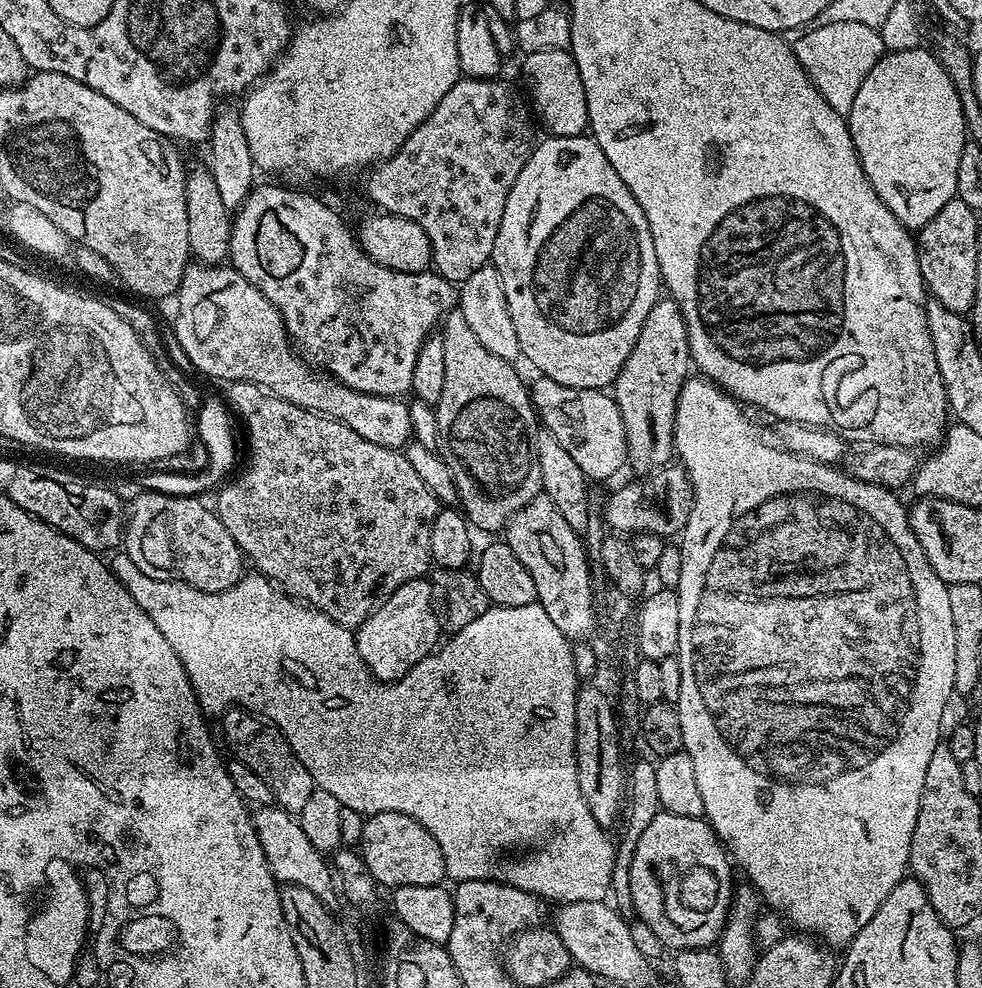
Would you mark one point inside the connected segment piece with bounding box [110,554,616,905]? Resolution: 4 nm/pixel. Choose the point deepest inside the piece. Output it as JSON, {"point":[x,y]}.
{"point":[477,742]}

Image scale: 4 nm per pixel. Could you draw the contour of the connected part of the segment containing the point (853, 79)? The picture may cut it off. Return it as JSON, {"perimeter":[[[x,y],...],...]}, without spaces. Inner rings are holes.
{"perimeter":[[[857,22],[831,23],[830,26],[819,27],[818,30],[801,31],[794,40],[796,57],[806,70],[806,74],[814,82],[818,94],[838,110],[838,114],[847,117],[850,106],[854,106],[854,98],[858,95],[858,86],[866,79],[866,74],[874,70],[874,66],[884,57],[886,45],[875,28]]]}

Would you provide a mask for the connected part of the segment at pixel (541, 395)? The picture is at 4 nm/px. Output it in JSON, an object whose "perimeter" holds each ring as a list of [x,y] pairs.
{"perimeter":[[[548,376],[531,381],[530,395],[539,423],[570,453],[570,458],[582,466],[589,481],[608,480],[628,458],[626,430],[616,401],[607,391],[598,388],[571,388],[554,382]]]}

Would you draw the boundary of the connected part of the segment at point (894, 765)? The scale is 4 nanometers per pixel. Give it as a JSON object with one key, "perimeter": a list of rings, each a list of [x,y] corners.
{"perimeter":[[[696,374],[696,375],[693,375],[693,376],[692,376],[692,377],[691,377],[691,378],[689,378],[689,379],[687,379],[687,380],[685,380],[685,382],[684,382],[684,385],[683,385],[683,386],[682,386],[682,390],[681,390],[681,391],[680,391],[680,397],[679,397],[679,398],[678,398],[678,406],[677,406],[677,407],[676,407],[676,429],[675,429],[675,430],[674,430],[674,452],[675,452],[675,455],[676,455],[676,456],[677,456],[677,457],[678,457],[678,460],[679,460],[679,456],[680,456],[680,460],[681,460],[681,461],[680,461],[680,460],[679,460],[679,463],[680,463],[680,464],[681,464],[681,465],[682,465],[682,467],[683,467],[683,469],[684,469],[684,471],[685,471],[685,472],[687,472],[687,474],[688,474],[688,480],[689,480],[689,482],[690,482],[690,483],[692,483],[692,509],[691,509],[691,510],[690,510],[690,514],[689,514],[689,515],[688,515],[688,521],[687,521],[687,522],[686,522],[686,526],[685,526],[685,527],[684,527],[684,530],[683,530],[683,533],[682,533],[682,535],[681,535],[681,536],[680,536],[680,537],[679,537],[679,540],[680,540],[680,539],[681,539],[681,540],[680,540],[680,541],[679,541],[679,540],[678,540],[678,547],[679,547],[679,550],[680,550],[680,553],[681,553],[681,554],[682,554],[682,578],[678,578],[678,586],[677,586],[677,587],[676,587],[676,589],[675,589],[675,592],[676,592],[676,593],[677,593],[677,594],[678,594],[678,610],[679,610],[679,611],[680,611],[680,629],[679,629],[679,630],[678,630],[678,646],[677,646],[677,647],[676,647],[676,655],[677,655],[677,656],[679,656],[679,658],[680,658],[680,665],[681,665],[681,666],[682,666],[682,690],[678,690],[678,698],[677,698],[677,699],[676,699],[676,702],[675,702],[675,705],[674,705],[674,707],[675,707],[675,709],[676,709],[676,713],[677,713],[677,714],[678,714],[678,722],[679,722],[679,723],[680,723],[680,725],[681,725],[681,726],[682,726],[682,742],[683,742],[683,743],[684,743],[684,747],[683,747],[683,749],[682,749],[682,751],[684,751],[684,752],[685,752],[685,753],[686,753],[686,754],[690,754],[690,758],[691,758],[691,759],[692,759],[692,761],[693,761],[693,762],[694,762],[694,774],[695,774],[695,776],[696,776],[696,778],[697,778],[697,781],[698,781],[698,791],[700,791],[700,792],[701,792],[701,793],[702,793],[702,806],[703,806],[703,807],[704,807],[704,816],[705,816],[705,817],[706,817],[706,819],[707,819],[707,821],[708,821],[708,823],[709,823],[709,824],[711,824],[711,826],[712,826],[712,830],[713,830],[713,833],[714,833],[714,836],[715,836],[715,839],[717,839],[717,838],[718,838],[718,839],[720,839],[720,840],[721,840],[721,842],[722,842],[722,843],[724,843],[724,844],[725,844],[725,846],[726,846],[726,847],[724,847],[724,848],[725,848],[725,849],[727,849],[727,851],[728,851],[728,852],[729,852],[729,853],[730,853],[730,856],[731,856],[731,859],[732,859],[732,860],[733,860],[733,861],[735,861],[735,860],[737,860],[737,862],[738,862],[738,863],[740,863],[740,868],[741,868],[741,870],[742,870],[742,871],[744,871],[744,872],[745,872],[745,874],[746,874],[746,875],[748,875],[748,880],[747,880],[747,883],[748,883],[748,884],[749,884],[749,885],[751,885],[751,887],[753,887],[753,888],[755,888],[755,889],[756,889],[756,891],[757,891],[757,893],[758,893],[758,895],[759,895],[759,897],[760,897],[760,899],[761,899],[761,901],[763,901],[763,903],[764,903],[764,904],[765,904],[765,905],[767,905],[767,907],[768,907],[768,908],[769,908],[769,909],[771,909],[771,911],[774,911],[774,912],[779,912],[779,913],[780,913],[780,915],[782,915],[782,916],[783,916],[783,917],[784,917],[784,919],[785,919],[785,921],[787,921],[787,923],[788,923],[788,924],[789,924],[789,925],[791,925],[791,927],[792,927],[792,928],[793,928],[793,926],[794,926],[794,927],[796,927],[796,928],[793,928],[793,929],[796,929],[796,930],[799,930],[799,931],[800,931],[800,932],[801,932],[801,933],[804,933],[804,934],[811,934],[811,935],[812,935],[812,936],[813,936],[813,937],[816,937],[816,938],[819,938],[819,939],[820,939],[820,940],[821,940],[821,941],[823,941],[823,943],[824,943],[824,944],[825,944],[825,945],[828,945],[828,946],[833,946],[833,945],[832,945],[832,944],[841,944],[841,946],[847,946],[847,945],[849,945],[849,944],[851,944],[851,943],[852,943],[852,939],[853,939],[853,938],[855,938],[855,936],[856,936],[856,935],[857,935],[857,934],[858,934],[858,930],[862,930],[862,926],[866,926],[866,922],[870,922],[870,918],[874,918],[874,914],[875,914],[875,913],[876,913],[876,911],[877,911],[877,910],[878,910],[878,906],[882,906],[882,902],[886,902],[886,894],[890,894],[890,890],[894,890],[894,886],[898,886],[898,882],[899,882],[899,881],[900,881],[900,880],[902,880],[902,879],[905,879],[905,876],[906,876],[906,873],[907,873],[907,872],[908,872],[908,871],[909,871],[909,866],[908,866],[908,859],[909,859],[909,858],[910,858],[910,838],[914,838],[914,822],[918,822],[918,806],[919,806],[919,805],[920,805],[920,799],[921,799],[921,798],[922,798],[922,782],[926,782],[926,765],[928,765],[928,764],[929,764],[929,762],[930,762],[930,758],[931,758],[931,756],[932,756],[932,755],[934,755],[934,750],[935,750],[935,749],[936,749],[936,748],[937,748],[937,747],[938,747],[938,745],[939,745],[939,744],[941,744],[941,743],[942,743],[942,732],[941,732],[941,736],[940,736],[940,723],[942,723],[942,722],[943,722],[943,720],[944,720],[944,711],[946,711],[946,710],[947,710],[947,708],[948,708],[948,699],[950,699],[950,698],[951,698],[951,697],[952,697],[952,698],[953,698],[953,696],[954,696],[954,691],[953,691],[953,688],[954,688],[954,686],[955,686],[955,682],[954,682],[954,630],[955,630],[955,628],[954,628],[954,621],[953,621],[953,617],[952,617],[952,614],[951,614],[951,612],[950,612],[950,594],[949,594],[949,593],[948,593],[948,589],[949,589],[949,585],[947,585],[947,584],[944,584],[944,583],[943,583],[943,582],[942,582],[942,578],[938,578],[938,574],[934,574],[934,570],[933,570],[933,569],[932,569],[932,567],[931,567],[931,566],[930,566],[930,562],[929,562],[929,561],[928,561],[928,559],[927,559],[927,558],[926,558],[926,554],[925,554],[925,553],[924,553],[924,551],[923,551],[923,550],[922,550],[922,546],[921,546],[921,545],[920,545],[920,543],[919,543],[919,542],[918,542],[918,538],[917,538],[917,537],[916,537],[916,535],[915,535],[915,534],[914,534],[914,530],[913,530],[913,529],[912,529],[912,527],[911,527],[911,526],[910,526],[910,522],[909,522],[909,521],[908,521],[908,508],[907,508],[907,507],[906,507],[906,504],[903,504],[903,502],[902,502],[902,501],[900,501],[900,500],[899,500],[899,498],[898,498],[898,497],[896,497],[896,496],[899,496],[899,495],[897,495],[897,493],[896,493],[896,492],[895,492],[895,491],[893,491],[893,489],[891,489],[891,488],[883,488],[883,487],[882,487],[882,486],[874,486],[874,485],[873,485],[873,484],[871,484],[871,483],[870,483],[870,482],[858,482],[858,481],[857,481],[857,480],[855,480],[855,479],[854,479],[854,478],[850,478],[850,477],[849,477],[849,476],[848,476],[848,475],[846,475],[846,473],[845,473],[845,472],[843,472],[843,470],[841,470],[841,469],[840,469],[840,468],[839,468],[839,467],[836,467],[836,466],[833,466],[833,465],[831,465],[831,464],[823,464],[823,463],[820,463],[820,462],[818,462],[818,461],[816,461],[816,460],[810,460],[810,459],[808,459],[808,458],[807,458],[807,457],[805,457],[805,456],[797,456],[797,455],[796,455],[796,454],[794,454],[794,453],[792,453],[792,452],[788,452],[788,451],[785,451],[785,450],[781,450],[781,449],[780,449],[780,448],[779,448],[779,447],[777,447],[777,445],[776,445],[776,444],[775,444],[775,443],[772,443],[772,442],[771,442],[771,444],[767,444],[767,442],[766,442],[766,441],[764,441],[764,440],[763,440],[763,438],[762,438],[762,437],[760,437],[760,432],[759,432],[759,430],[758,430],[758,429],[756,429],[756,428],[755,428],[755,426],[754,426],[754,425],[752,425],[752,424],[751,424],[751,422],[750,422],[750,421],[748,421],[748,420],[747,420],[747,418],[746,418],[746,417],[744,417],[744,412],[743,412],[743,411],[744,411],[744,412],[745,412],[745,409],[744,409],[744,408],[743,408],[743,407],[742,407],[742,405],[741,405],[741,403],[740,403],[740,401],[738,401],[738,400],[733,400],[733,399],[732,399],[732,397],[731,397],[731,396],[729,396],[729,395],[728,395],[728,393],[727,393],[727,392],[725,392],[725,391],[724,391],[724,389],[722,389],[722,388],[717,388],[717,387],[716,387],[716,385],[715,385],[715,383],[713,383],[713,381],[711,381],[711,380],[706,380],[706,379],[704,379],[704,377],[703,377],[703,376],[701,376],[701,375],[699,375],[699,374]]]}

